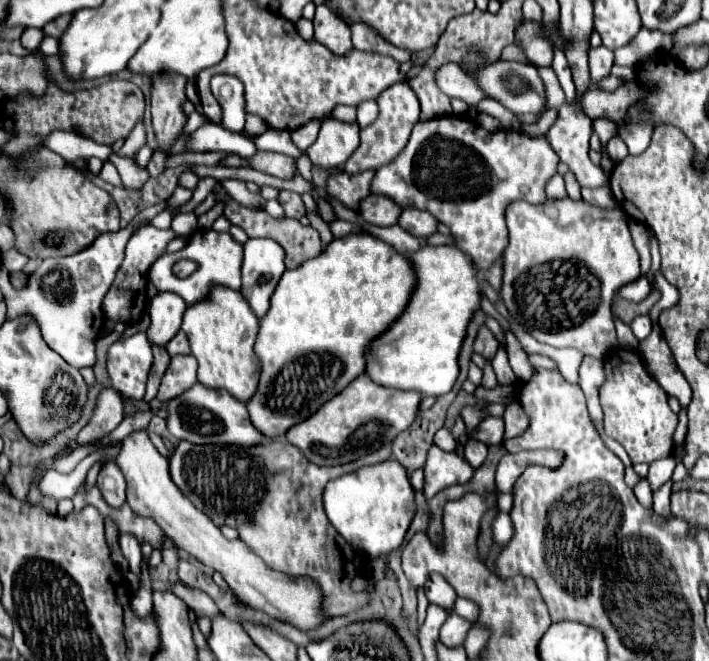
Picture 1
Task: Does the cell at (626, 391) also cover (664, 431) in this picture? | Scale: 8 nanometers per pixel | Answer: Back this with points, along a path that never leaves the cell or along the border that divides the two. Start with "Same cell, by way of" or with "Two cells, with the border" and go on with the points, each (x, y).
Same cell, by way of (642, 414), (653, 406), (657, 417), (660, 429)

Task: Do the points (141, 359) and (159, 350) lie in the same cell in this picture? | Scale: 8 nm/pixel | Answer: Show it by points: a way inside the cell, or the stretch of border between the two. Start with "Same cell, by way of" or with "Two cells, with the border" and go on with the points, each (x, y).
Two cells, with the border (143, 400), (147, 387), (147, 378), (153, 361), (151, 344)

